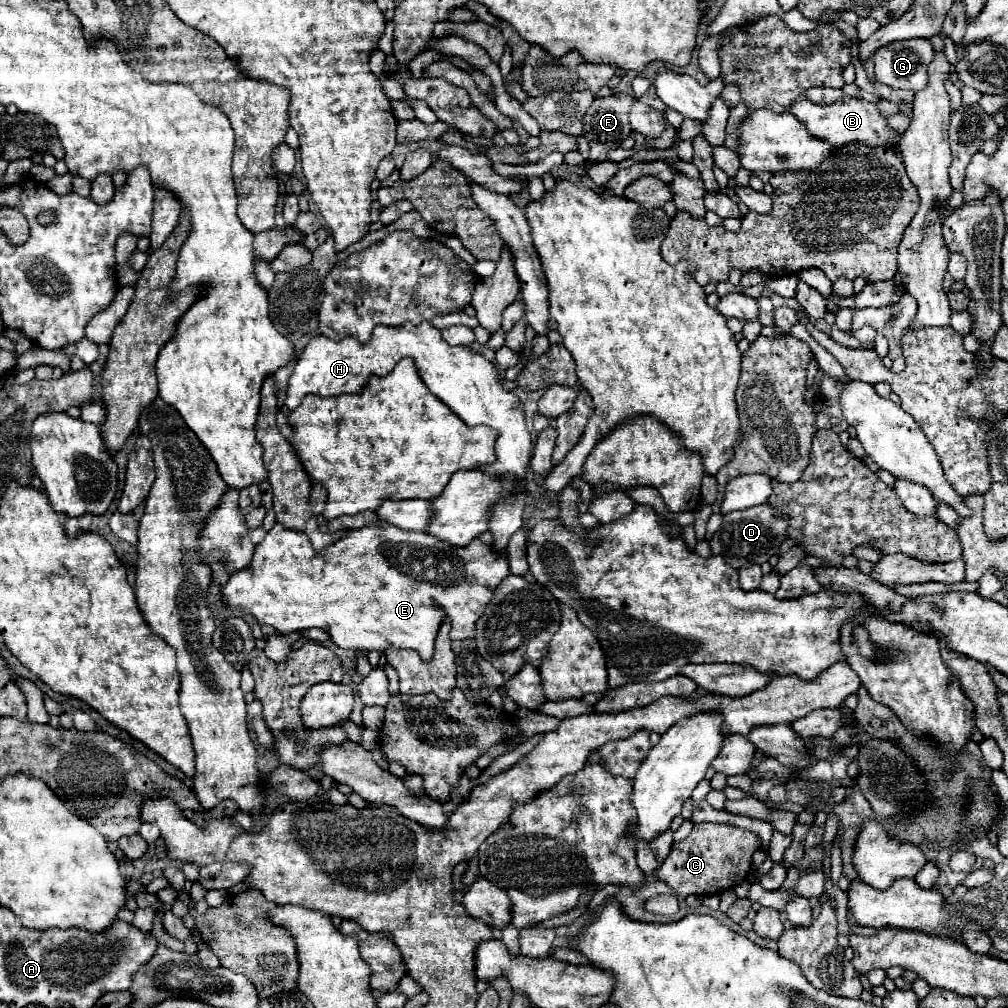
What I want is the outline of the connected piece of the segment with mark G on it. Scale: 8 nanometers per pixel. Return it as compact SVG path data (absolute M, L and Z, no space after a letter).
M925 38L897 40L875 52L875 80L891 88L923 90L927 64L933 60L933 46Z

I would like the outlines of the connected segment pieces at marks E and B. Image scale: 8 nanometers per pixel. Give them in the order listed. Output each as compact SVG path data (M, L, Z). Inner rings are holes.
M379 520L377 524L351 530L331 546L327 546L327 560L321 552L311 548L309 538L303 532L287 530L279 522L267 532L261 544L255 546L253 560L247 568L241 568L229 576L221 588L221 602L225 608L245 612L259 624L273 626L279 634L291 634L295 630L323 628L331 640L341 648L351 650L385 650L387 646L411 648L419 652L421 660L431 660L433 642L443 614L451 620L449 637L452 641L473 638L475 620L483 614L487 600L495 584L509 574L509 562L505 556L495 556L489 544L473 540L469 546L443 544L425 532L405 532ZM435 600L443 612L433 608Z
M799 96L797 100L791 102L787 110L807 128L811 136L831 146L841 146L847 142L865 142L867 146L883 146L883 144L897 144L901 138L899 132L887 126L883 114L877 110L875 104L857 96L843 96L833 104L817 104L811 102L807 96Z

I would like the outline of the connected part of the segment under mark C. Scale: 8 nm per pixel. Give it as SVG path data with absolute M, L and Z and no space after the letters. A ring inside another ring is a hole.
M697 824L693 826L691 834L681 840L681 842L673 842L669 856L663 860L663 864L655 870L655 876L665 882L669 888L673 888L679 896L689 896L689 894L697 894L697 896L709 896L709 894L721 894L725 890L731 890L735 886L739 886L741 882L747 880L747 874L751 872L751 858L755 854L755 834L731 824Z

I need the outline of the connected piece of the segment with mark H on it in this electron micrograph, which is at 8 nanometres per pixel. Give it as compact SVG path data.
M423 322L419 326L403 324L403 326L375 326L373 334L367 344L359 344L355 338L343 338L339 342L327 338L327 336L315 336L305 346L303 354L299 356L299 362L289 378L287 386L287 398L285 406L289 410L295 410L301 400L307 394L317 396L341 396L341 394L355 394L361 392L367 384L369 374L387 376L393 366L401 358L413 358L417 362L419 374L427 388L443 400L467 426L473 424L485 424L489 428L497 428L497 444L495 444L495 462L489 466L477 466L477 470L491 474L491 476L503 476L513 474L517 480L513 484L511 494L505 498L505 502L495 504L489 510L489 532L493 534L493 550L499 554L505 554L507 542L513 532L517 532L523 526L523 512L527 506L535 506L542 511L559 511L559 504L553 504L539 496L531 494L525 488L525 474L527 464L531 460L535 442L531 438L531 432L525 426L525 412L523 402L515 396L515 392L507 392L499 384L499 370L495 364L485 360L481 354L469 350L467 346L449 346L439 330L431 326L429 322Z

